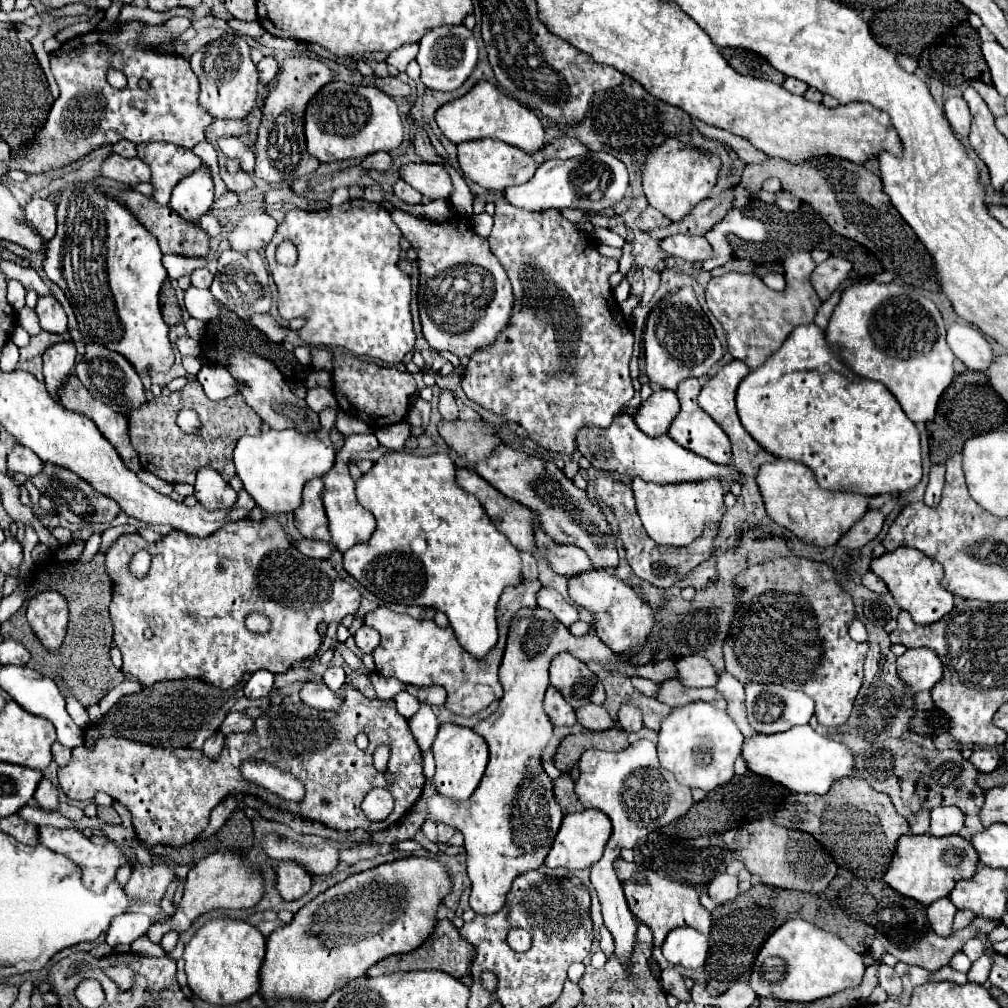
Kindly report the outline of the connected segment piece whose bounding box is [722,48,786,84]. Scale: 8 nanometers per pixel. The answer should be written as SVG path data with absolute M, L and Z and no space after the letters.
M724 48L722 54L728 60L728 64L740 74L764 78L764 80L770 80L774 84L784 84L784 80L786 80L786 76L782 72L778 72L770 62L766 62L766 58L762 58L760 54L756 54L752 50Z

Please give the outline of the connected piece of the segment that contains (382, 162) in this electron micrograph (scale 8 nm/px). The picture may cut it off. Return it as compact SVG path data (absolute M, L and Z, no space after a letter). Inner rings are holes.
M378 152L378 154L370 154L362 160L360 164L364 170L378 170L378 172L388 172L394 162L392 162L392 156L388 152Z

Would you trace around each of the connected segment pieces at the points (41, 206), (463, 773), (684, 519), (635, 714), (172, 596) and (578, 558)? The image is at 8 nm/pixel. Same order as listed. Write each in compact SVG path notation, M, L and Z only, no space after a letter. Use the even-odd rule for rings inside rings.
M32 198L26 208L28 222L38 230L38 234L48 240L56 234L56 206L46 198Z
M442 724L438 730L438 736L432 744L432 754L436 758L436 774L434 774L434 786L440 796L450 798L452 802L460 804L466 802L474 790L478 788L484 768L488 764L488 744L484 738L474 734L470 728L456 726L456 724Z
M642 478L632 480L632 490L638 506L640 520L644 530L656 544L670 546L688 546L702 534L702 526L706 522L720 522L726 512L724 492L720 480L704 480L704 482L680 482L680 484L656 484L646 482Z
M622 706L618 712L618 722L626 732L638 732L642 728L642 714L634 706Z
M274 518L254 522L230 522L210 538L186 536L172 530L154 544L146 544L140 534L122 534L106 552L106 572L114 582L114 596L110 604L110 618L114 624L114 644L120 648L124 666L122 670L136 676L144 686L162 680L200 678L218 688L232 688L242 676L258 670L272 674L288 672L296 662L316 656L322 638L318 624L322 620L342 620L346 614L356 614L360 606L360 592L342 580L330 560L306 558L286 538L284 528ZM140 548L148 548L152 568L146 578L138 580L130 574L128 562ZM260 612L270 620L270 630L256 634L246 628L246 616ZM152 628L154 638L146 640L144 630Z
M552 544L548 560L554 572L568 574L568 578L594 570L594 564L590 562L588 554L582 548L570 544Z

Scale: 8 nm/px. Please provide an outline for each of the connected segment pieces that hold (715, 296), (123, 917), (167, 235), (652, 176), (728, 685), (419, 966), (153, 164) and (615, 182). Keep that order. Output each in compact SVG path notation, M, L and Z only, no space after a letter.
M796 252L788 256L782 262L782 266L784 266L784 278L788 284L784 292L760 294L760 278L753 272L728 272L718 278L712 278L706 288L708 308L722 322L728 334L728 352L736 360L742 360L744 364L748 364L750 370L764 364L764 360L782 346L790 330L794 330L800 324L814 322L816 310L822 304L808 282L812 270L816 268L808 252Z
M132 912L120 914L112 920L106 932L106 944L112 948L118 944L132 944L134 940L144 936L150 926L152 922L146 914L132 914Z
M120 184L108 186L106 192L114 194L124 206L128 206L132 210L132 214L144 224L144 228L150 230L158 238L162 254L178 254L178 256L186 256L186 258L194 258L194 256L200 258L200 256L206 256L210 252L210 236L198 224L192 224L192 222L184 220L180 214L176 214L170 206L158 206L158 202L154 202L152 196L144 196L144 194L134 192L134 190L124 190Z
M666 140L658 148L650 152L644 164L644 194L652 208L660 210L672 222L680 222L688 212L702 200L706 200L716 186L716 176L720 170L720 160L714 154L706 154L704 150L682 146L676 140Z
M728 672L720 674L718 678L718 684L716 684L716 690L720 690L724 694L724 698L728 700L728 714L730 718L738 724L740 732L744 734L746 740L754 738L756 732L752 730L752 726L748 724L748 718L746 718L746 708L744 708L744 686L742 682L738 682L734 676L730 676Z
M444 918L436 924L434 932L428 936L428 940L424 940L424 944L408 954L396 954L396 956L390 956L390 958L384 958L382 962L374 964L370 970L368 970L368 976L382 976L382 974L394 974L394 972L406 972L406 970L440 970L440 972L446 972L454 978L458 978L462 984L470 986L472 984L472 978L470 978L470 966L474 962L474 946L460 936L460 932L456 930L456 926Z
M150 142L138 146L138 158L144 160L152 170L154 198L160 204L168 204L172 188L180 178L194 172L202 160L190 150L166 142Z
M588 152L570 160L546 160L538 166L532 180L504 190L506 200L522 210L578 208L584 212L602 212L614 208L626 194L628 170L618 158L606 152Z

